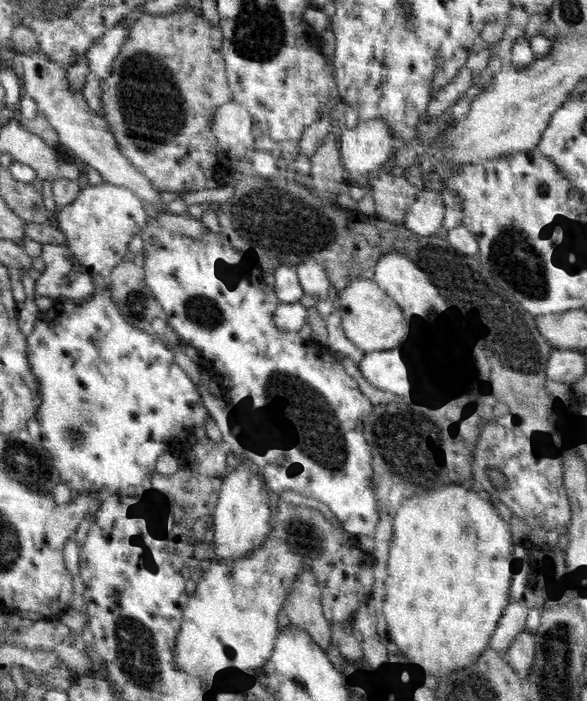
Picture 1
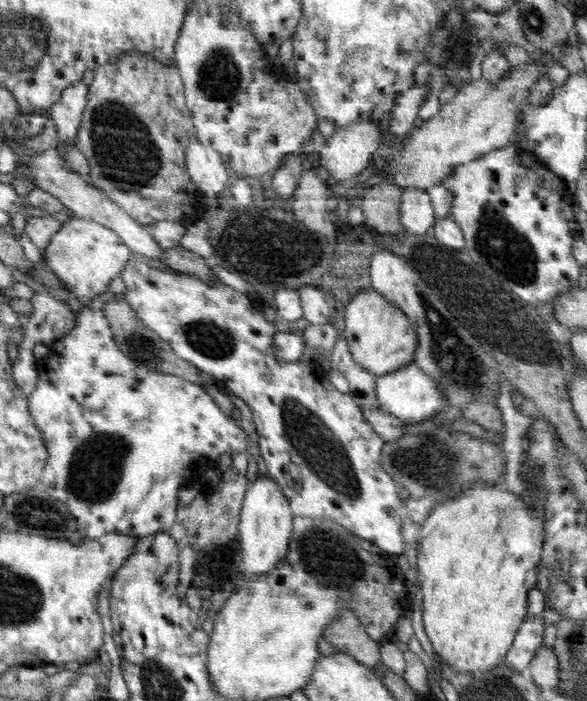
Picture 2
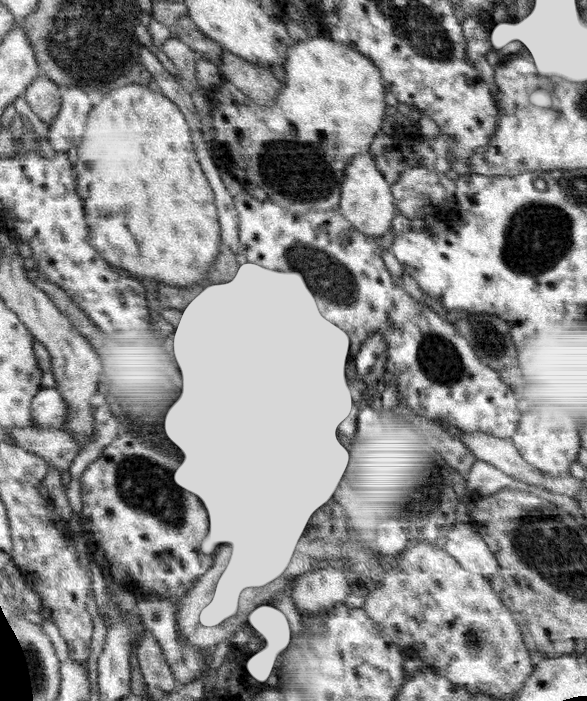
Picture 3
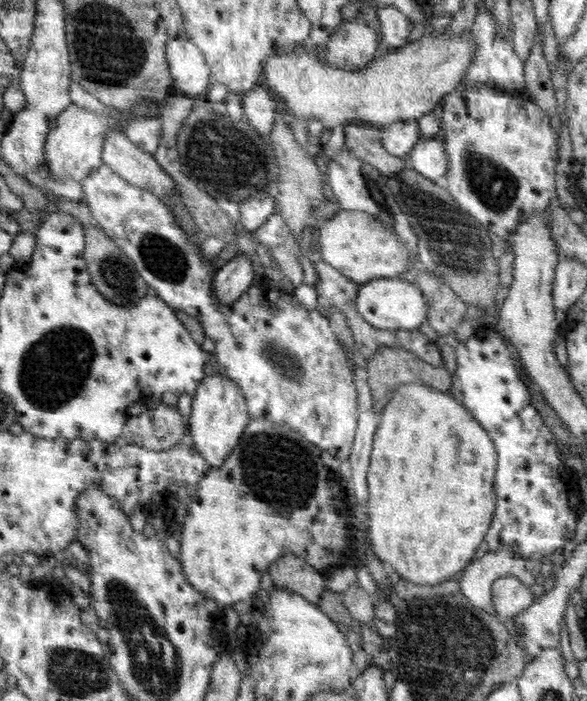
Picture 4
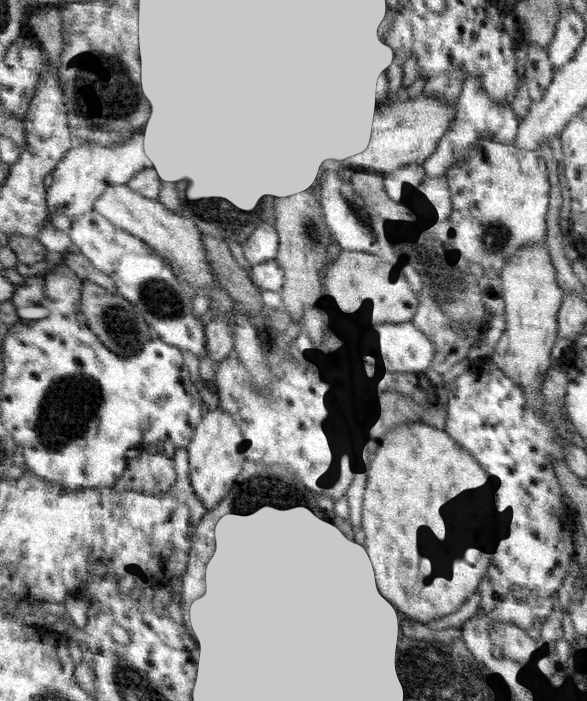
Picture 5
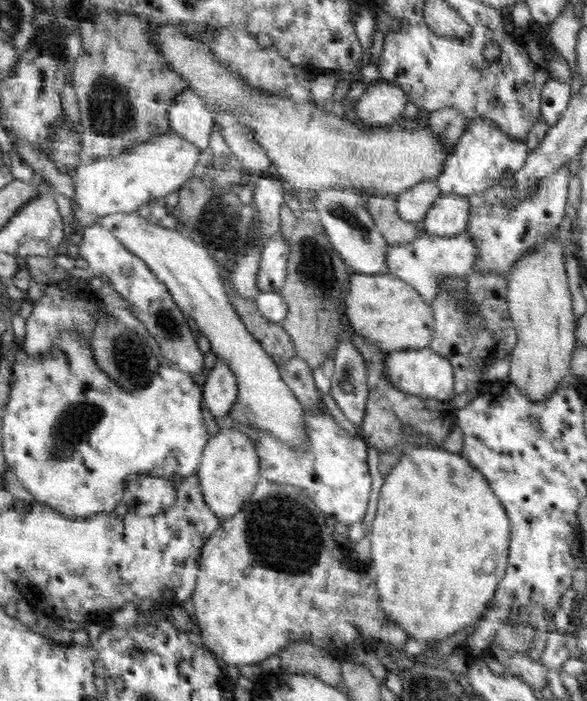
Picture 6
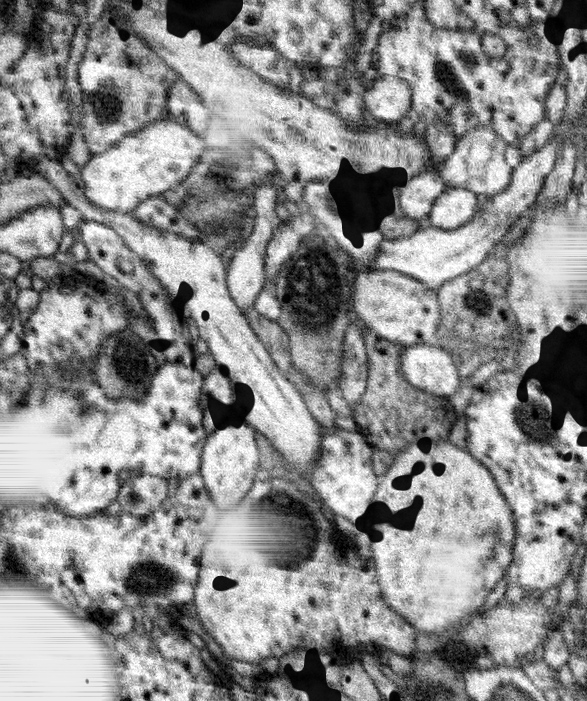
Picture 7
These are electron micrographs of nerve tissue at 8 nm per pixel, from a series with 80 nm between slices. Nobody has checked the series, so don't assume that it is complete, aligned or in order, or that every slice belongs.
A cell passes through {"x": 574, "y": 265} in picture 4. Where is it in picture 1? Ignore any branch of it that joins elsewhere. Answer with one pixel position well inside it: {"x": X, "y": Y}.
{"x": 565, "y": 366}

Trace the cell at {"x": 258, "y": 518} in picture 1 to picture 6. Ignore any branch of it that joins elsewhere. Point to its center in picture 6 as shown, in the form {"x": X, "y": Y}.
{"x": 230, "y": 468}

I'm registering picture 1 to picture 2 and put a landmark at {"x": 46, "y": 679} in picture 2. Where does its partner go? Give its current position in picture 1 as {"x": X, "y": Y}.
{"x": 13, "y": 628}

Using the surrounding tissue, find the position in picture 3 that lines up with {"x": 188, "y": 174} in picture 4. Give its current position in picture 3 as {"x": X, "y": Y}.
{"x": 433, "y": 452}

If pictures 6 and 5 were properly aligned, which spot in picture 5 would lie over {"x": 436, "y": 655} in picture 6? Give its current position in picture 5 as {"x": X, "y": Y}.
{"x": 432, "y": 628}

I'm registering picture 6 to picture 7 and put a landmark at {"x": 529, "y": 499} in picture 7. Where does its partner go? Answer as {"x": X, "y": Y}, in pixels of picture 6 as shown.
{"x": 528, "y": 503}

